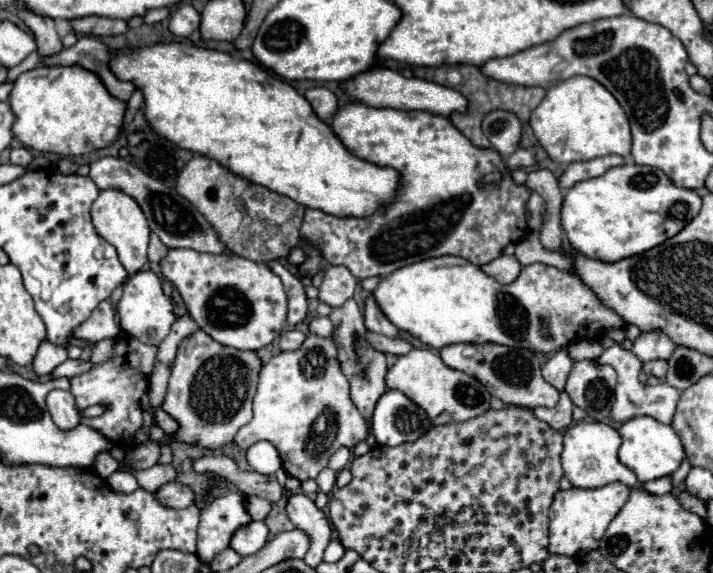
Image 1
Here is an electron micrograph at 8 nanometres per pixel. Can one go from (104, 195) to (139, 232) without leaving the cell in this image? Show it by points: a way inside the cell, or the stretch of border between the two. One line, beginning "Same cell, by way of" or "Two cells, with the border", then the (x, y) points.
Same cell, by way of (127, 231)

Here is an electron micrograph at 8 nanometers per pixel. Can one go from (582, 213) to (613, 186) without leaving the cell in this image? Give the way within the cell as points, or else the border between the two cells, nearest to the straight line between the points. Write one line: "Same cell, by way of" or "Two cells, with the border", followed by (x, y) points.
Same cell, by way of (587, 206), (599, 199)

